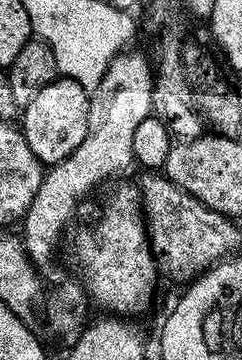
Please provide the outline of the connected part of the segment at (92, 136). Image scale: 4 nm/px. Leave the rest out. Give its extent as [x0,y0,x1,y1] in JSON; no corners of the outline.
[20,51,154,269]

